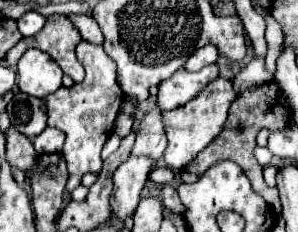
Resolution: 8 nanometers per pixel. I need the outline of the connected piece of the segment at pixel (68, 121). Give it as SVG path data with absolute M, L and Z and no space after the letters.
M82 40L76 48L76 56L86 70L86 78L70 88L60 86L56 92L46 96L48 126L54 126L66 134L62 154L66 158L69 174L66 184L68 192L72 192L81 184L84 174L99 173L102 170L104 162L100 158L100 152L114 130L114 120L120 114L120 104L124 100L124 94L116 82L116 64L106 56L102 46Z

